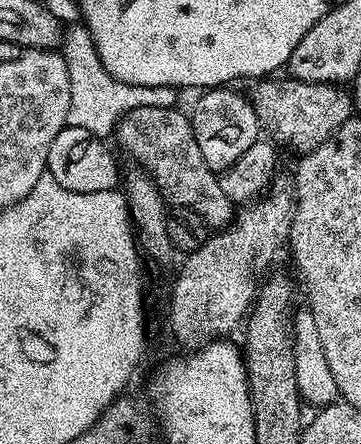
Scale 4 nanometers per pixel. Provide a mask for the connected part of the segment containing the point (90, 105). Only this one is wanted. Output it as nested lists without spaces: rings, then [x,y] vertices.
[[[82,23],[68,25],[62,33],[61,53],[67,62],[71,103],[68,106],[68,127],[89,130],[105,138],[116,129],[117,121],[139,106],[174,107],[178,89],[171,87],[135,86],[114,78],[103,66],[90,32]]]

